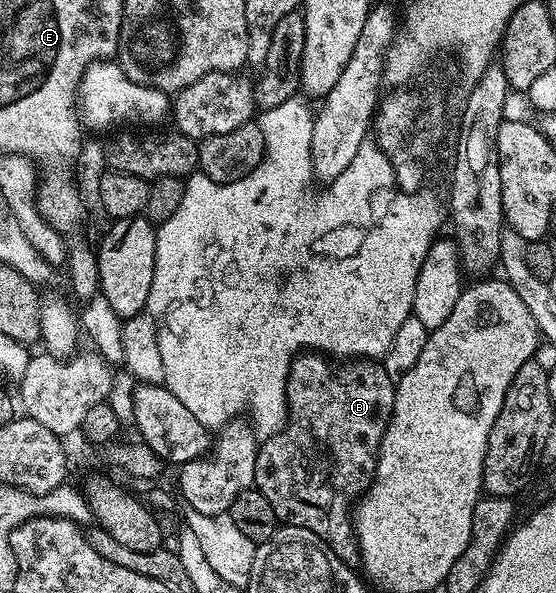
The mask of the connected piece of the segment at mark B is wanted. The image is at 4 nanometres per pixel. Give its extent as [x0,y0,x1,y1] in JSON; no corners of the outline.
[253,355,395,567]

